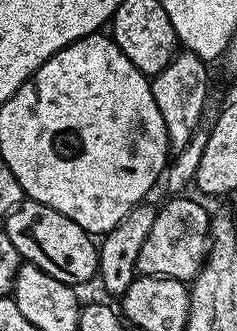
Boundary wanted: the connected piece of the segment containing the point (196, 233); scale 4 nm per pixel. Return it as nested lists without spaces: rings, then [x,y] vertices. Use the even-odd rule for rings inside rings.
[[[173,195],[169,202],[157,210],[157,218],[151,226],[151,235],[147,235],[147,243],[143,243],[143,251],[139,251],[137,272],[142,277],[166,277],[186,283],[197,276],[205,257],[209,253],[209,222],[211,213],[189,195]]]

